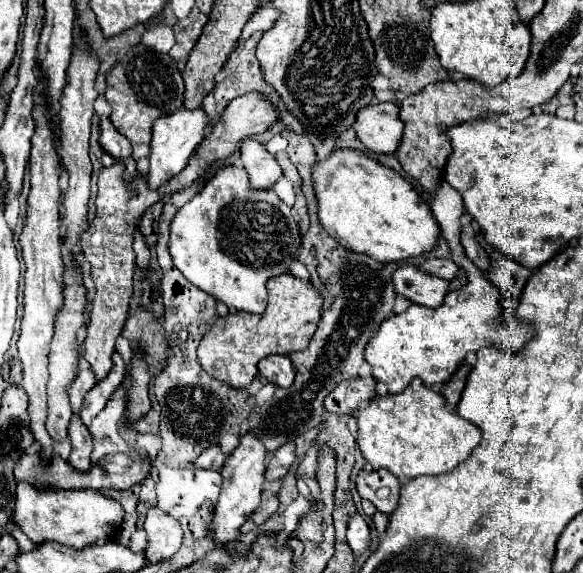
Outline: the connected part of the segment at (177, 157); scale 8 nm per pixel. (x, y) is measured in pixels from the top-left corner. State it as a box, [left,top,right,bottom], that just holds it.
[147,107,207,189]

